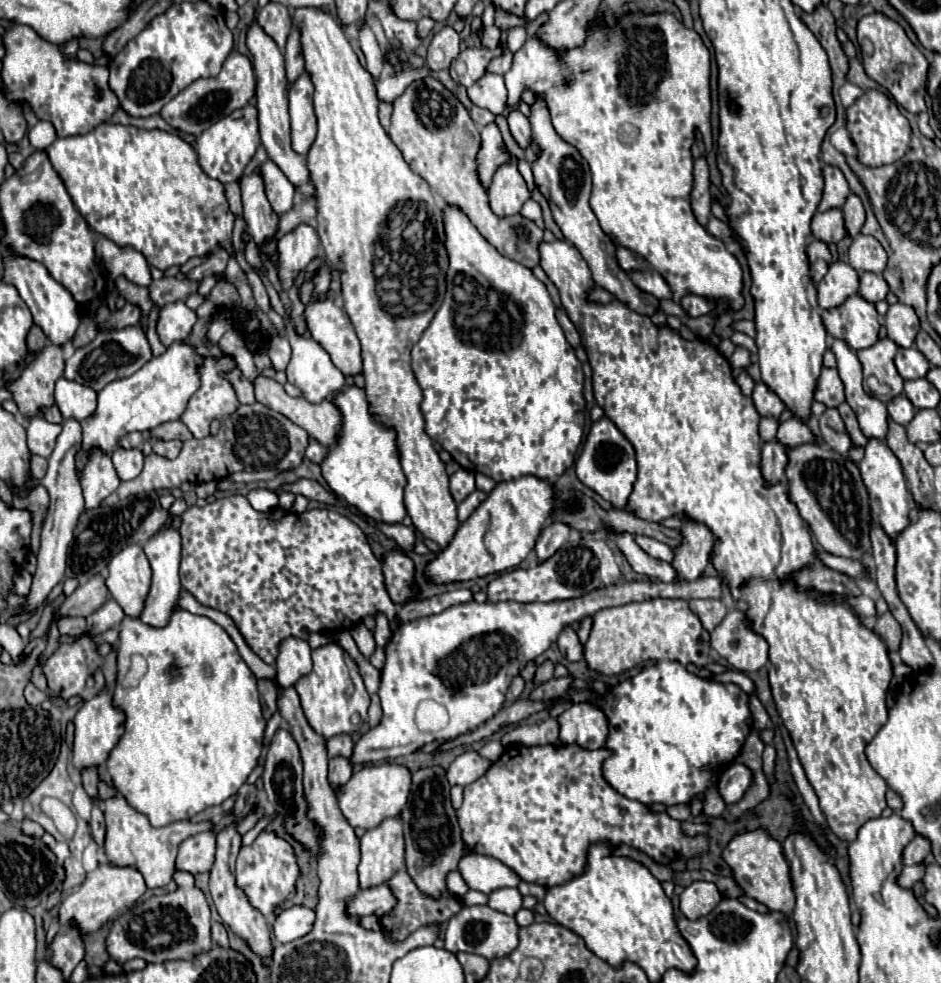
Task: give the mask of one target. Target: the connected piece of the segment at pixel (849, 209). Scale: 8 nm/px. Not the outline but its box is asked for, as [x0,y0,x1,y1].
[843,195,865,237]

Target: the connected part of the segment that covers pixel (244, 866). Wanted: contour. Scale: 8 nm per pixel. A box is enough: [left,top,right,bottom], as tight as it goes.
[237,831,299,917]

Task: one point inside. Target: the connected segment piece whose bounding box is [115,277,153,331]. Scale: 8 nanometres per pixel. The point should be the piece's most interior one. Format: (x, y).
(133, 294)

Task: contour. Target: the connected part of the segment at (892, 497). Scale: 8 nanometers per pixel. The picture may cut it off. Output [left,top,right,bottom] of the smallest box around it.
[859,439,911,543]

